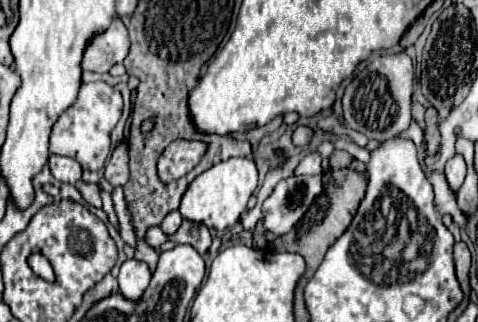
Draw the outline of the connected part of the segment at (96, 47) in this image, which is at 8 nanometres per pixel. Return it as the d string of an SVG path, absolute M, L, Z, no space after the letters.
M114 18L106 32L100 32L90 40L82 56L82 68L90 72L108 72L114 64L122 62L130 50L126 26L120 18Z

